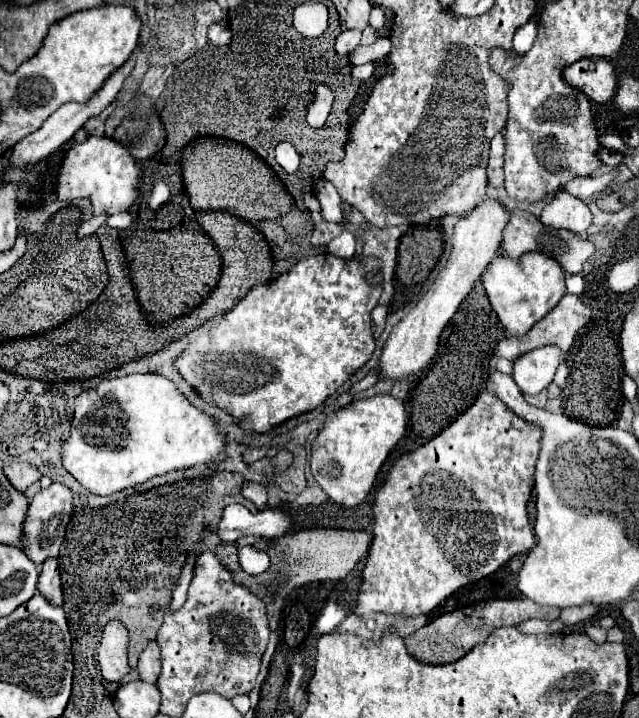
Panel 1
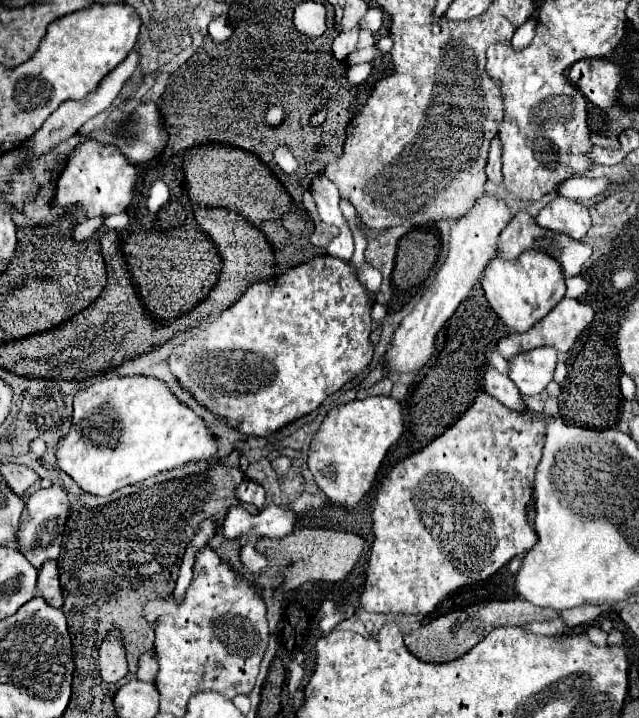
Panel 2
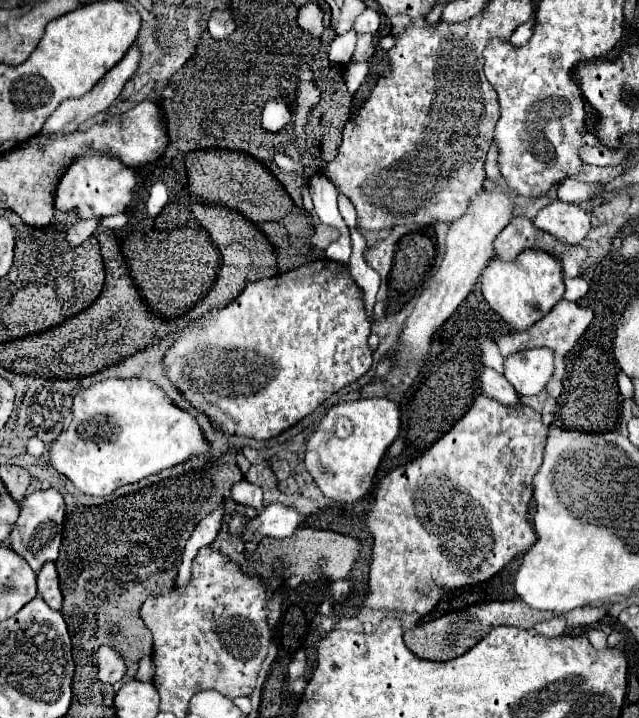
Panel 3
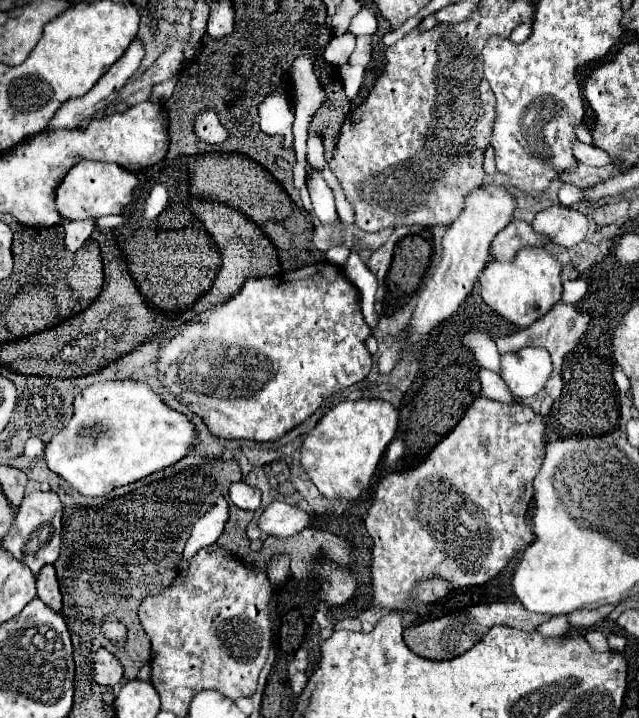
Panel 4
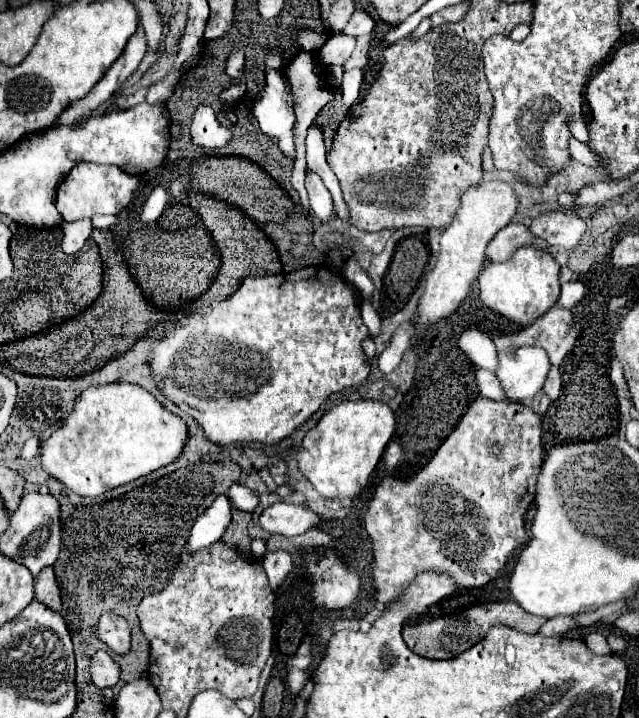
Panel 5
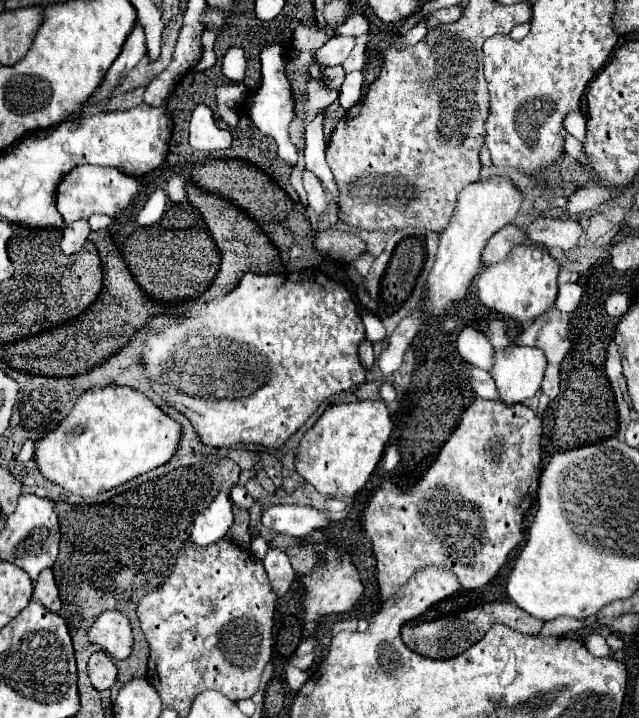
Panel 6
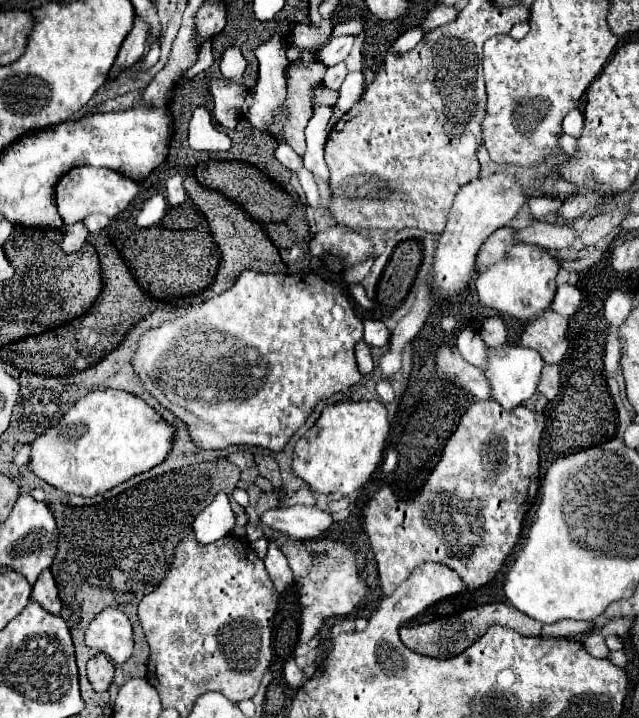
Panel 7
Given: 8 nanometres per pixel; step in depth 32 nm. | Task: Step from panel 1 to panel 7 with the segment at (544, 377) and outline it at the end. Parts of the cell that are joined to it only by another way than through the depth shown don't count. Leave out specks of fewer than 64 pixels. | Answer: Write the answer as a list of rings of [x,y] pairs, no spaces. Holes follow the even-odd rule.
[[[502,346],[502,348],[492,348],[488,352],[488,368],[486,368],[486,376],[492,384],[494,390],[494,400],[498,400],[504,408],[514,408],[522,402],[526,402],[528,398],[532,398],[536,394],[540,376],[542,376],[542,368],[544,368],[544,360],[540,356],[540,352],[532,350],[532,348],[524,348],[524,346]]]

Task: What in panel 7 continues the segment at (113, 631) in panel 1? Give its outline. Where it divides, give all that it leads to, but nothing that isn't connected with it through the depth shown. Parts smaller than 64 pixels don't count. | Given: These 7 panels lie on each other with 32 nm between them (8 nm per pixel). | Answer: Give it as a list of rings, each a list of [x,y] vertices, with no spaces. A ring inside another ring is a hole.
[[[96,654],[88,660],[88,680],[96,692],[108,690],[114,682],[114,664],[106,654]]]

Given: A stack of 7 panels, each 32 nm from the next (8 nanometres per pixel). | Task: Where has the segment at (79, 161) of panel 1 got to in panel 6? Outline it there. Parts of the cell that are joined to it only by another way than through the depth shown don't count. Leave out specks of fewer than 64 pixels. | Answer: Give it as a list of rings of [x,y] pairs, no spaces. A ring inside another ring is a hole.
[[[80,164],[72,172],[68,172],[60,182],[56,206],[66,224],[76,222],[80,218],[90,218],[92,214],[116,216],[130,204],[136,192],[138,192],[138,180],[132,176],[124,176],[124,172],[120,172],[118,168]]]

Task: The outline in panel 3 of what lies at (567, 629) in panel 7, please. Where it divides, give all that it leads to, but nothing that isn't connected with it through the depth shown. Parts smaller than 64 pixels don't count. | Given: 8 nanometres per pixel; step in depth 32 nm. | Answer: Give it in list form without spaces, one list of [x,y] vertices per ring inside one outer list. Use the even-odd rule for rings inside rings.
[[[556,616],[556,618],[552,618],[550,622],[534,624],[534,630],[536,630],[538,634],[542,634],[542,636],[560,636],[560,634],[564,634],[564,630],[566,630],[566,622],[564,622],[562,616]]]

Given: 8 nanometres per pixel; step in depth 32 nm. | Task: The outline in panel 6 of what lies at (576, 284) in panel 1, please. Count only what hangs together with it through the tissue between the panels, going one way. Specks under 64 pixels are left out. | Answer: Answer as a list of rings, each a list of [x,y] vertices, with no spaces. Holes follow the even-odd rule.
[[[579,283],[560,284],[560,292],[556,298],[556,308],[562,312],[572,314],[578,308],[584,288]]]

